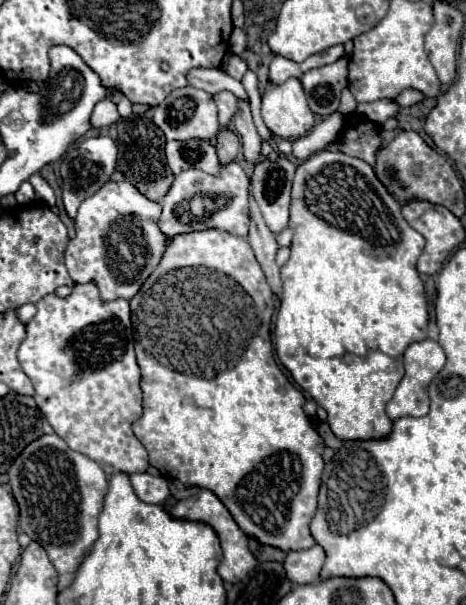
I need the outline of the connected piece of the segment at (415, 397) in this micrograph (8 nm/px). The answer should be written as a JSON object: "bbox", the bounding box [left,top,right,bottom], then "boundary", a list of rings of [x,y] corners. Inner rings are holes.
{"bbox":[386,339,446,419],"boundary":[[[424,339],[424,341],[416,341],[412,343],[406,351],[404,351],[404,367],[406,373],[400,381],[400,385],[396,387],[394,397],[390,399],[390,403],[386,405],[386,413],[390,419],[398,419],[398,417],[422,417],[428,413],[428,385],[430,381],[440,373],[440,369],[444,367],[446,357],[444,351],[440,347],[438,341],[432,339]]]}

